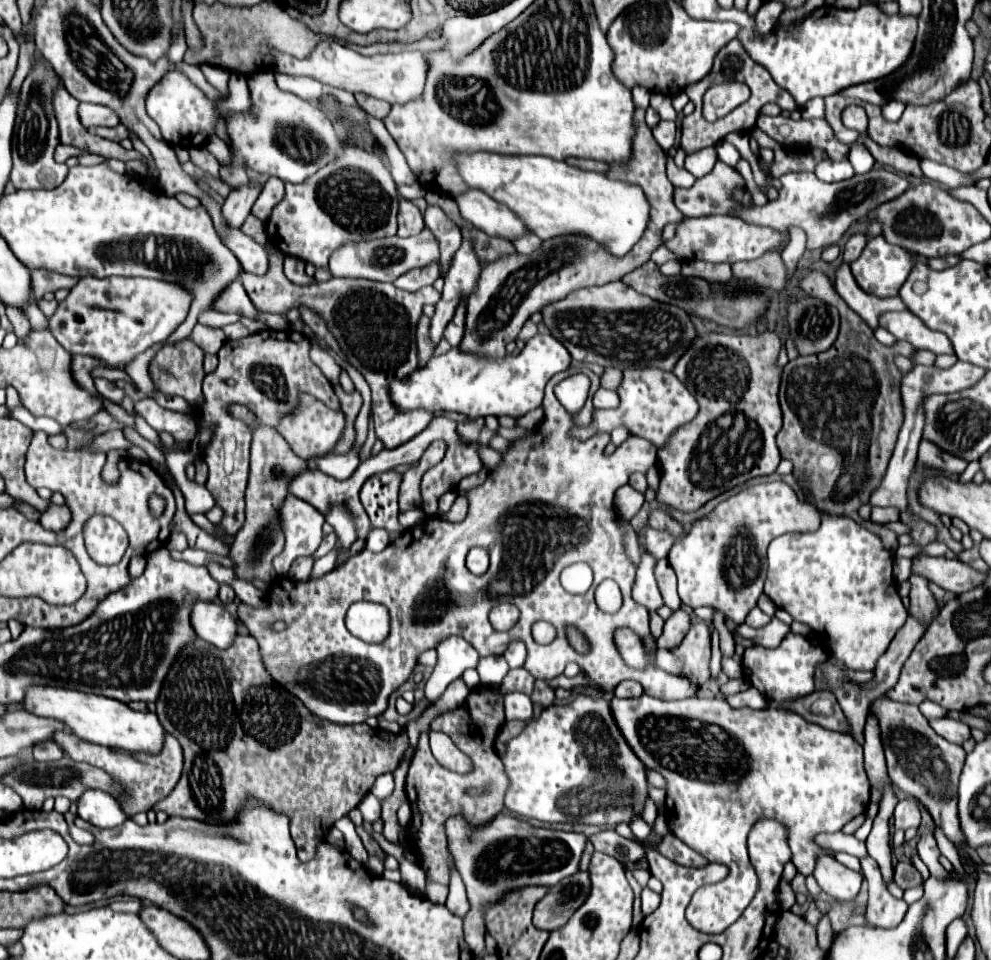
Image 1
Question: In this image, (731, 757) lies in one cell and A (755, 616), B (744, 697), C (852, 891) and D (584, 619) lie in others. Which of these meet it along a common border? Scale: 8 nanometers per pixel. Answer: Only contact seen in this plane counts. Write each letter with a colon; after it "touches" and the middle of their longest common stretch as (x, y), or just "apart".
A: apart
B: touches (744, 706)
C: touches (819, 858)
D: touches (661, 698)

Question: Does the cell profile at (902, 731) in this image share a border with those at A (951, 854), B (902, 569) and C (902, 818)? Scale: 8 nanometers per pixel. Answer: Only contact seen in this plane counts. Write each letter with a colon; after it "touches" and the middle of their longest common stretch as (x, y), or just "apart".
A: touches (947, 836)
B: apart
C: touches (914, 798)

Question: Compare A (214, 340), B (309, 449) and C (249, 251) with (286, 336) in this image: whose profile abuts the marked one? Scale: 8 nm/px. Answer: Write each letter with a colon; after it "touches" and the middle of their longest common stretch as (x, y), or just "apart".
A: touches (221, 347)
B: touches (298, 407)
C: apart

